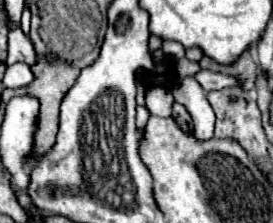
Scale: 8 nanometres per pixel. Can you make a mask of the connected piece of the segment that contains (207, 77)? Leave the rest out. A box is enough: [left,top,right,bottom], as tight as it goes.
[194,70,240,92]

